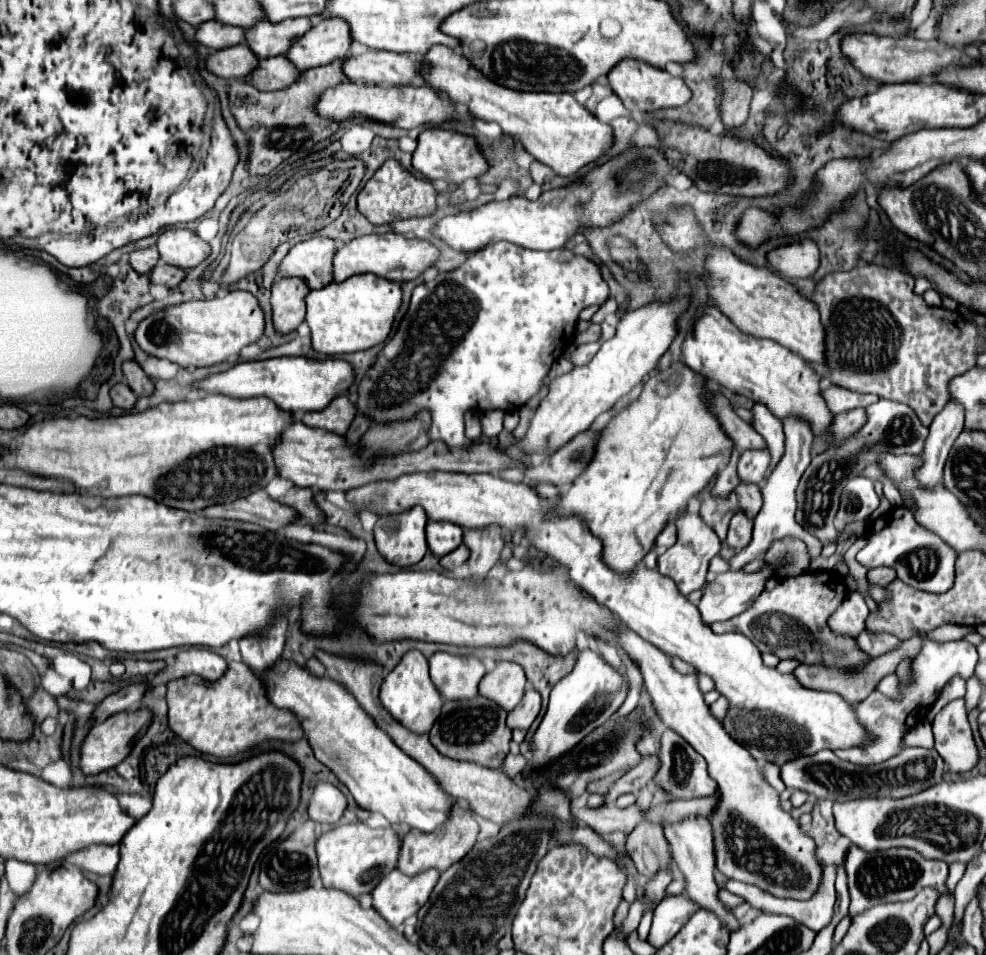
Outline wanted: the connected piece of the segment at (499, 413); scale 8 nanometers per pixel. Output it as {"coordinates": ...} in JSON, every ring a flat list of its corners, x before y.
{"coordinates":[[488,410,482,412,480,422,482,422,482,434,486,438,496,438,502,430,502,418,504,418,504,410]]}

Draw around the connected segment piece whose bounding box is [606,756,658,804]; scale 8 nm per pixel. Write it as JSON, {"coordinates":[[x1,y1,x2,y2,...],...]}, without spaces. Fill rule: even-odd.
{"coordinates":[[646,756,636,768,632,768,632,770,628,770,620,780,616,780,612,786,610,786,610,790,608,790,608,800,606,800,606,804,610,804,610,802,614,802,620,794,626,794,626,792,636,792,636,790,640,790,642,786,646,786,654,776,656,776,656,770,658,770,658,760,656,760,656,756]]}

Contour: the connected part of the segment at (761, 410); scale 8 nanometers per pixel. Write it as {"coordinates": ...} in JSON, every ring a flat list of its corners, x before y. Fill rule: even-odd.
{"coordinates":[[756,404,752,408,752,414,754,414,752,426,766,440,768,450,772,454,772,464,770,464,770,470,768,470,768,472,772,472,772,468,780,462,780,458,784,454,784,430,782,430,782,422,776,416,772,416,772,412,764,404]]}

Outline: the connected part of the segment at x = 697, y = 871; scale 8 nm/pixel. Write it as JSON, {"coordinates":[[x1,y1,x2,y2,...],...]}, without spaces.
{"coordinates":[[692,818,692,820,682,820,676,824,666,824,664,826,664,836,672,846,672,858,680,872,686,878,686,888,684,894,696,902,700,908,714,912,720,922,732,932,738,928,738,920,732,916,732,912,720,902,718,898,718,886,714,882,714,868,716,868,716,854,714,854,714,836,712,836,712,826,706,818]]}

